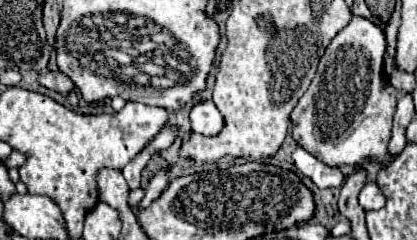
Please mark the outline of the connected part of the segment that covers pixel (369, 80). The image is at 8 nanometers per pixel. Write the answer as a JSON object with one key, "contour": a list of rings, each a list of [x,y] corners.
{"contour":[[[353,16],[353,20],[331,40],[309,90],[299,98],[291,112],[293,140],[315,158],[329,166],[357,168],[365,162],[389,164],[393,154],[387,150],[391,120],[401,92],[383,74],[387,40],[379,24]]]}

